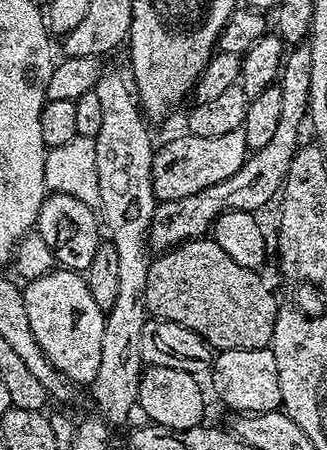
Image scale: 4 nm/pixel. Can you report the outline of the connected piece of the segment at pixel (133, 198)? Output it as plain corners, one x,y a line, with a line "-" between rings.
103,70
93,91
100,101
100,133
96,133
95,165
99,181
99,201
96,206
101,226
108,242
116,249
118,284
116,297
105,312
104,337
100,337
100,369
88,391
94,394
98,411
110,423
127,422
128,409
138,398
138,381
144,364
140,358
140,329
148,318
142,302
148,266
147,237
150,218
154,216
156,200
152,189
152,161
155,144
150,144
150,131
145,127
140,108
131,88
114,71

